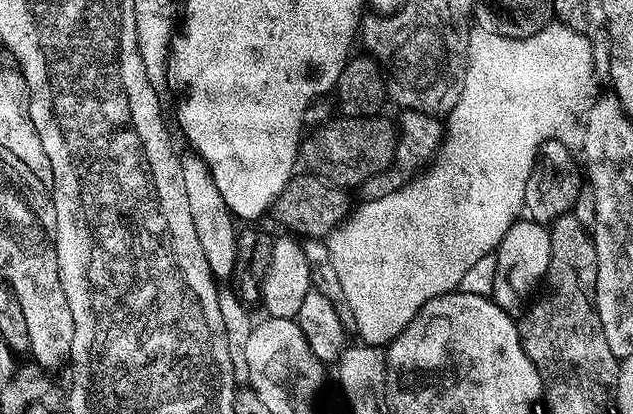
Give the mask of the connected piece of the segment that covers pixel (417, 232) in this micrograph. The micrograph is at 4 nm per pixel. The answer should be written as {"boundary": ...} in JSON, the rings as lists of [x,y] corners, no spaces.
{"boundary":[[[549,23],[531,37],[524,38],[507,37],[498,31],[495,33],[474,31],[470,35],[470,47],[466,50],[466,59],[468,64],[466,78],[462,81],[462,94],[456,107],[452,107],[445,118],[442,148],[434,161],[430,163],[425,172],[400,191],[392,191],[392,195],[384,195],[384,199],[363,200],[362,206],[359,209],[357,206],[350,217],[339,225],[329,237],[325,238],[328,255],[332,255],[332,267],[336,267],[336,275],[340,279],[344,295],[348,299],[349,305],[352,306],[352,315],[356,319],[356,334],[365,344],[379,347],[389,346],[390,342],[398,338],[400,331],[404,331],[404,327],[408,327],[408,323],[412,323],[412,319],[426,303],[445,293],[455,292],[460,279],[464,279],[468,267],[472,267],[472,263],[476,263],[481,256],[497,250],[500,239],[504,239],[504,235],[508,235],[508,227],[512,227],[515,221],[523,216],[524,187],[528,187],[528,175],[534,166],[538,149],[543,143],[559,141],[571,151],[580,151],[584,147],[586,117],[600,93],[599,86],[594,80],[592,47],[586,33],[577,33],[568,26],[557,23]]]}

